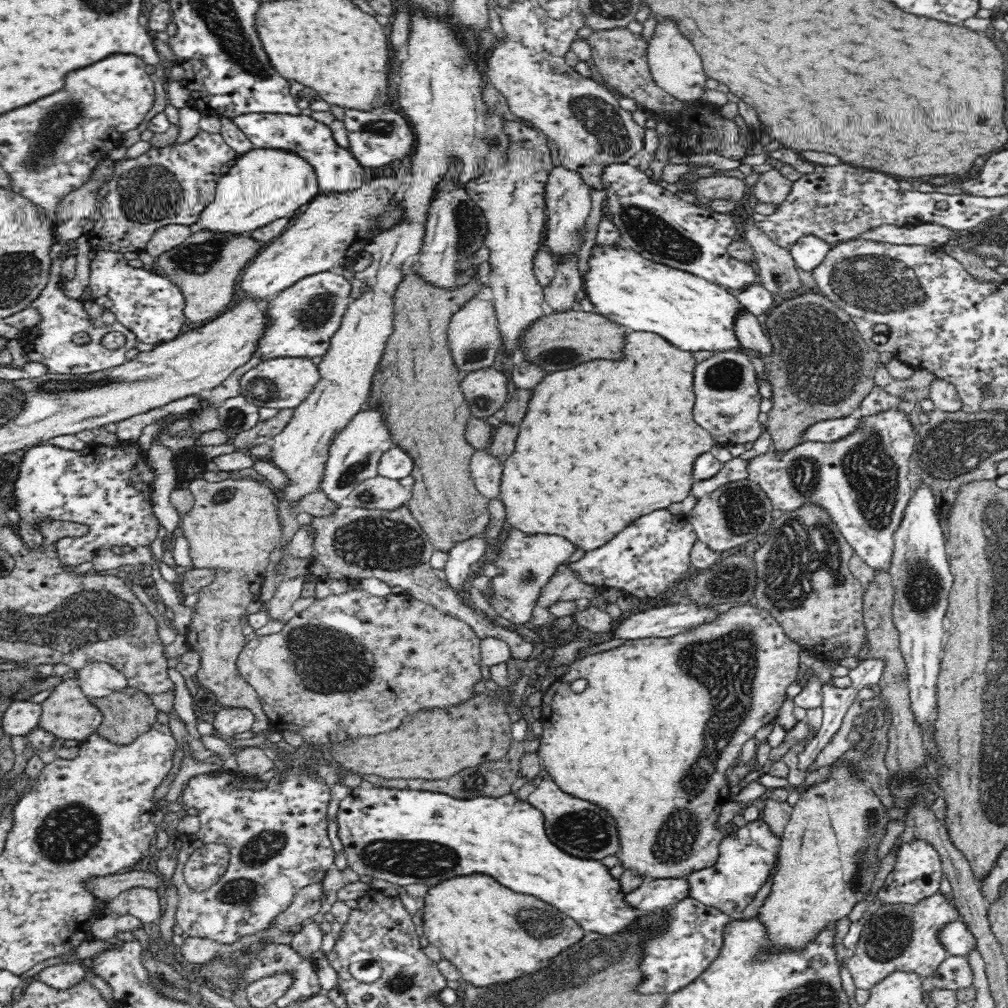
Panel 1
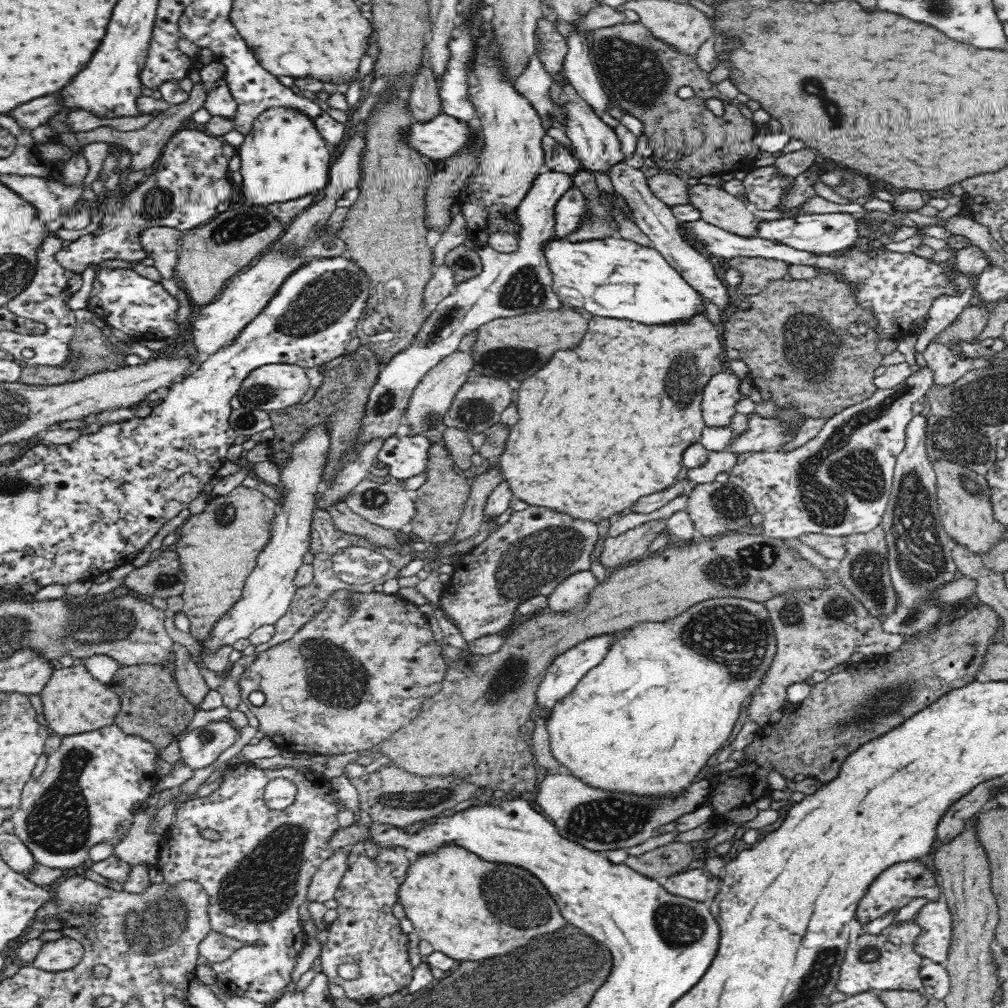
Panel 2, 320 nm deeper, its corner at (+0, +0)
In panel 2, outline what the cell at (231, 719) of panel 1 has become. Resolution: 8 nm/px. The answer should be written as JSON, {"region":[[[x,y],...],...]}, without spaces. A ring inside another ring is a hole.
{"region":[[[216,721],[184,730],[177,738],[179,754],[192,771],[210,766],[239,738],[239,729],[230,721]]]}

